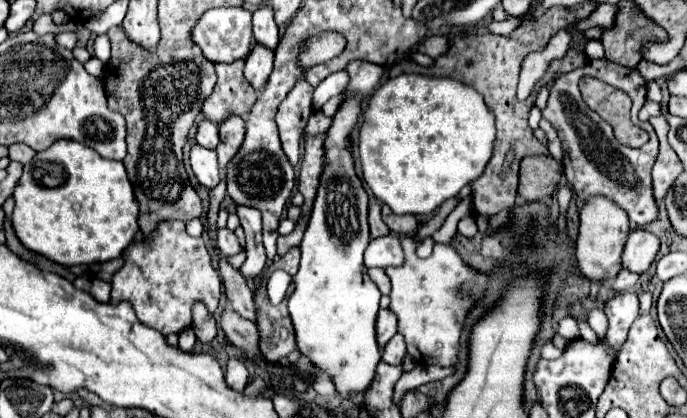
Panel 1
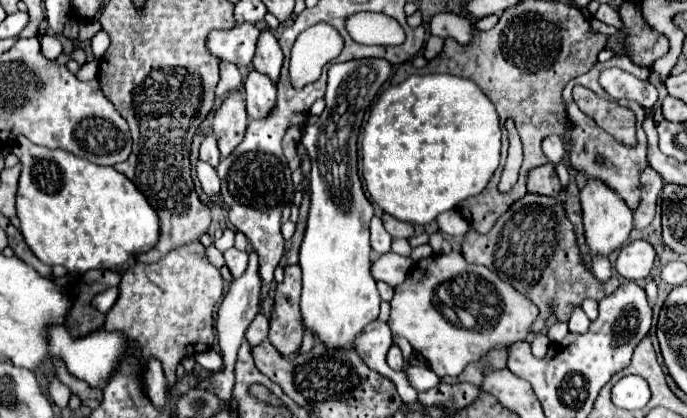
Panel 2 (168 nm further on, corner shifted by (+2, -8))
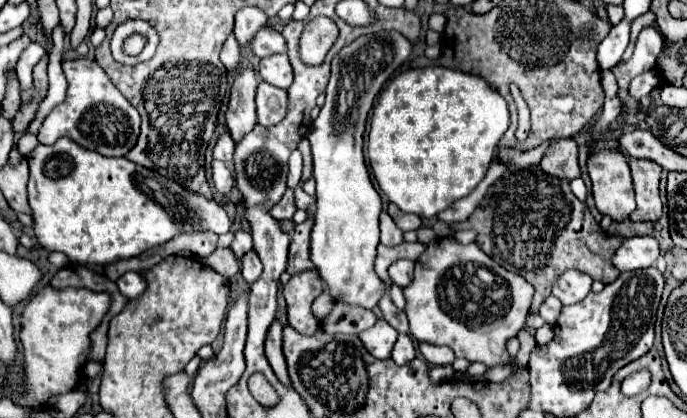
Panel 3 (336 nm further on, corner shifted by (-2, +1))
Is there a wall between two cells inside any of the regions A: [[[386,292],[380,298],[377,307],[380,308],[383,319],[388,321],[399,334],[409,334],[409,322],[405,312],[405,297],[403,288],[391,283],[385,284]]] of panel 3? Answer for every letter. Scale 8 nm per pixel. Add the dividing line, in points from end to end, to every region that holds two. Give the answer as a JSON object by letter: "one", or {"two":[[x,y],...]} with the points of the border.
{"A":{"two":[[390,285],[388,289],[390,300],[398,308],[404,310]]}}

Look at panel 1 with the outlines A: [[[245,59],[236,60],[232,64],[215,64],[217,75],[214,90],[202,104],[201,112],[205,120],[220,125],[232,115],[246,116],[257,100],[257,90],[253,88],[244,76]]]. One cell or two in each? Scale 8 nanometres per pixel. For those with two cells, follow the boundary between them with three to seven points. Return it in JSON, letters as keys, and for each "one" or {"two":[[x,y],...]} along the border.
{"A":"one"}

